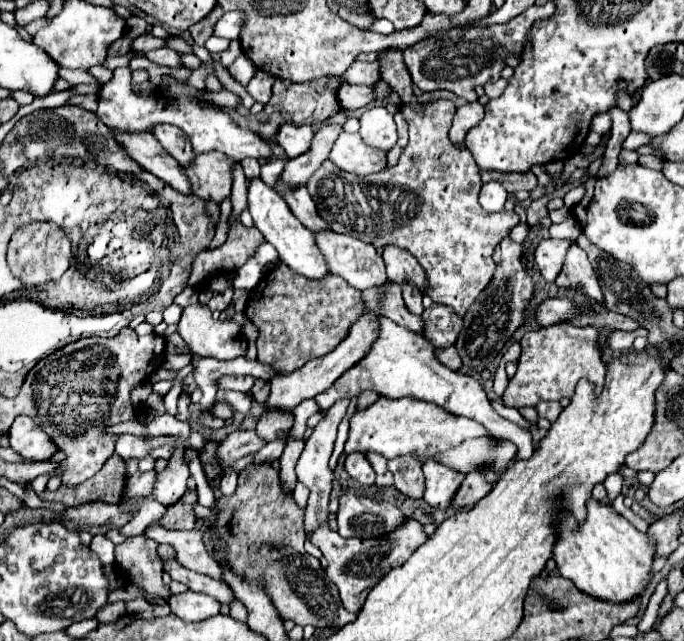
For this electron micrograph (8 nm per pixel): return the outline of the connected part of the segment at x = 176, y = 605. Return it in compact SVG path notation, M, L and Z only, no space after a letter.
M192 590L170 596L168 606L170 606L172 614L182 618L184 622L204 620L204 618L216 616L220 612L220 602L218 600L210 598L208 594L192 592Z

